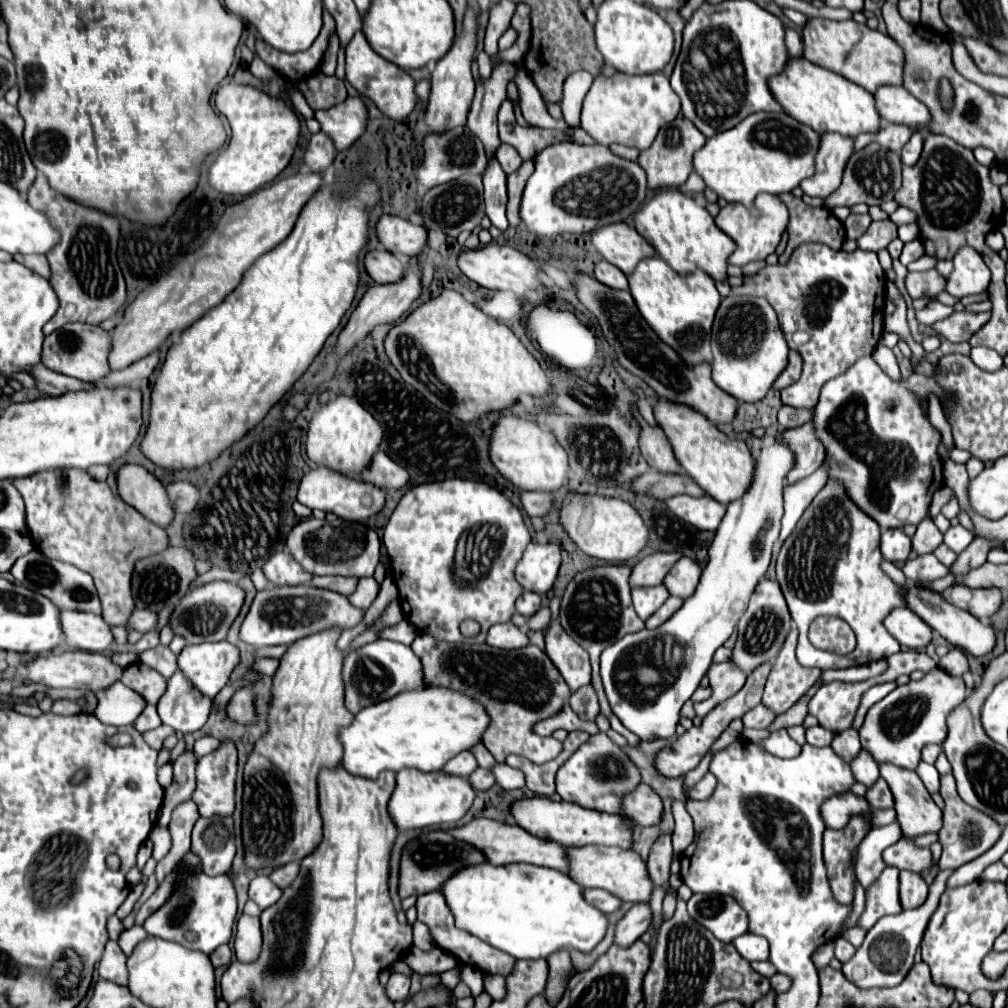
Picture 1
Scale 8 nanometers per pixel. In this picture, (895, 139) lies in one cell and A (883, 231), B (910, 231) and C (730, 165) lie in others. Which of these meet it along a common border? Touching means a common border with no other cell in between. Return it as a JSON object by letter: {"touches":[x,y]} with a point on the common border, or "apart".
{"A":"apart","B":"apart","C":"apart"}

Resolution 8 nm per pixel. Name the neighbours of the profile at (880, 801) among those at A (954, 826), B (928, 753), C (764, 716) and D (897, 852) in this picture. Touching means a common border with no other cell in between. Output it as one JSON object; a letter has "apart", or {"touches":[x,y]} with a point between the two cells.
{"A":"apart","B":"apart","C":"apart","D":"apart"}

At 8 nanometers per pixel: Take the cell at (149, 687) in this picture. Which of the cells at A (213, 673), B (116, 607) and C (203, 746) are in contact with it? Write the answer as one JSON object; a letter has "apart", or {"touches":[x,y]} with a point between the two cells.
{"A":"apart","B":"apart","C":"apart"}

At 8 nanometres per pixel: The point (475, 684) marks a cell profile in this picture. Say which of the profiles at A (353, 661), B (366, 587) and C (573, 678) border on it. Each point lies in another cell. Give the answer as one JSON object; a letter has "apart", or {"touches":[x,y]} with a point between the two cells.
{"A":{"touches":[420,663]},"B":"apart","C":{"touches":[559,671]}}

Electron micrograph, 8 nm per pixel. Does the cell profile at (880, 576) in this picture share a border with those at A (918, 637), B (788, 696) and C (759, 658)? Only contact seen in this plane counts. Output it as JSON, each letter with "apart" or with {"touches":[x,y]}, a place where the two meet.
{"A":{"touches":[887,628]},"B":{"touches":[796,649]},"C":{"touches":[785,599]}}

